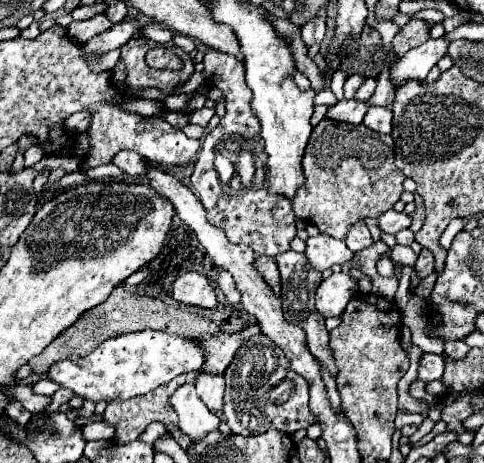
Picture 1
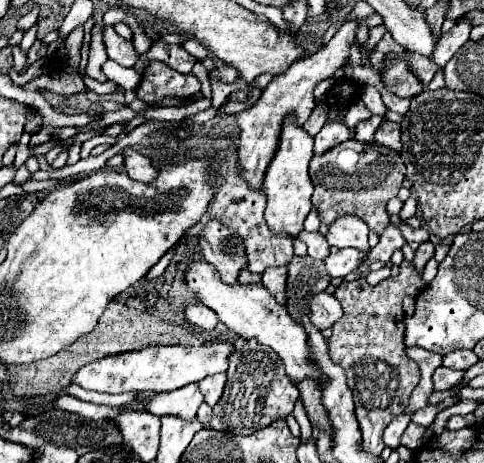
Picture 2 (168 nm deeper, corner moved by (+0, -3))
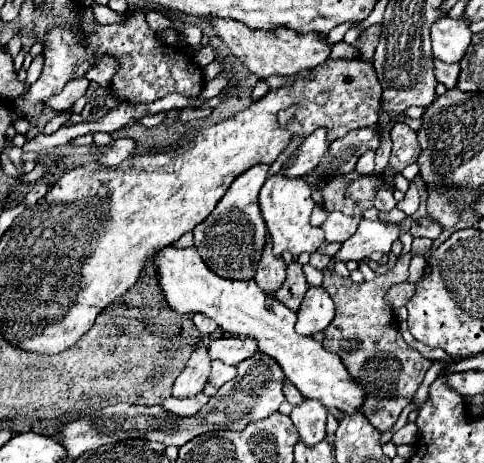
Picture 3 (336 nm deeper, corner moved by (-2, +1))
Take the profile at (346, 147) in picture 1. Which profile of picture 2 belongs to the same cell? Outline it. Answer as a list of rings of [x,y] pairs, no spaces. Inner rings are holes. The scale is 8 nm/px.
[[[347,140],[321,156],[313,156],[309,176],[315,186],[313,206],[319,210],[321,222],[329,226],[333,220],[353,214],[365,220],[371,230],[381,232],[389,224],[385,204],[397,196],[405,178],[405,164],[391,148]]]

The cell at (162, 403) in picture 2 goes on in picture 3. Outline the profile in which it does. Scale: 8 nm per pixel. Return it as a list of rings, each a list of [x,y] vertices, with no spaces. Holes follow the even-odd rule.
[[[201,342],[191,354],[185,370],[177,376],[171,396],[179,396],[179,398],[197,396],[199,392],[203,392],[209,372],[211,372],[211,360],[207,356],[207,346]]]

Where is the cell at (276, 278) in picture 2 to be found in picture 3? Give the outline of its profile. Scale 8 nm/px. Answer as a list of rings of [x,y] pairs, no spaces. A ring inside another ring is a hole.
[[[291,262],[287,266],[287,278],[285,282],[281,284],[281,288],[275,292],[275,298],[279,302],[283,302],[287,308],[291,308],[293,312],[299,310],[301,306],[301,300],[307,292],[307,280],[305,280],[305,274],[301,270],[301,264],[299,262]]]

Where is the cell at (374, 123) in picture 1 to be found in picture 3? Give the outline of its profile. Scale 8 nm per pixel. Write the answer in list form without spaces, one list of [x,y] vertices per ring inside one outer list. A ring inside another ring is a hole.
[[[397,122],[393,126],[391,140],[393,140],[393,152],[391,152],[389,164],[395,166],[397,172],[401,172],[405,166],[409,166],[417,160],[421,148],[419,148],[415,132],[407,124],[401,124],[401,122]]]

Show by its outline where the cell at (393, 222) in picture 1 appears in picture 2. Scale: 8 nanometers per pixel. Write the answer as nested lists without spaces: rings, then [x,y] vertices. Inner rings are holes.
[[[391,216],[391,220],[393,220],[395,226],[401,228],[401,234],[403,234],[403,238],[405,238],[407,242],[417,242],[417,244],[421,244],[421,242],[427,242],[427,240],[429,240],[429,230],[427,230],[427,228],[411,228],[411,226],[403,224],[399,216]]]

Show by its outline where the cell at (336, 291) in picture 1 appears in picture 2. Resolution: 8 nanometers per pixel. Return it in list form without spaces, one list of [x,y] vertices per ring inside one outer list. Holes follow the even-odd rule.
[[[319,292],[311,298],[311,324],[319,330],[331,328],[343,316],[343,308],[333,294]]]

